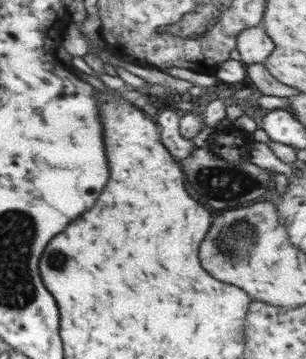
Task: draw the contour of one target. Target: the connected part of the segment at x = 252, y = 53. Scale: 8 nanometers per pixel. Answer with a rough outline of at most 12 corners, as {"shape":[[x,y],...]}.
{"shape":[[262,23],[237,35],[245,65],[263,64],[274,46]]}

